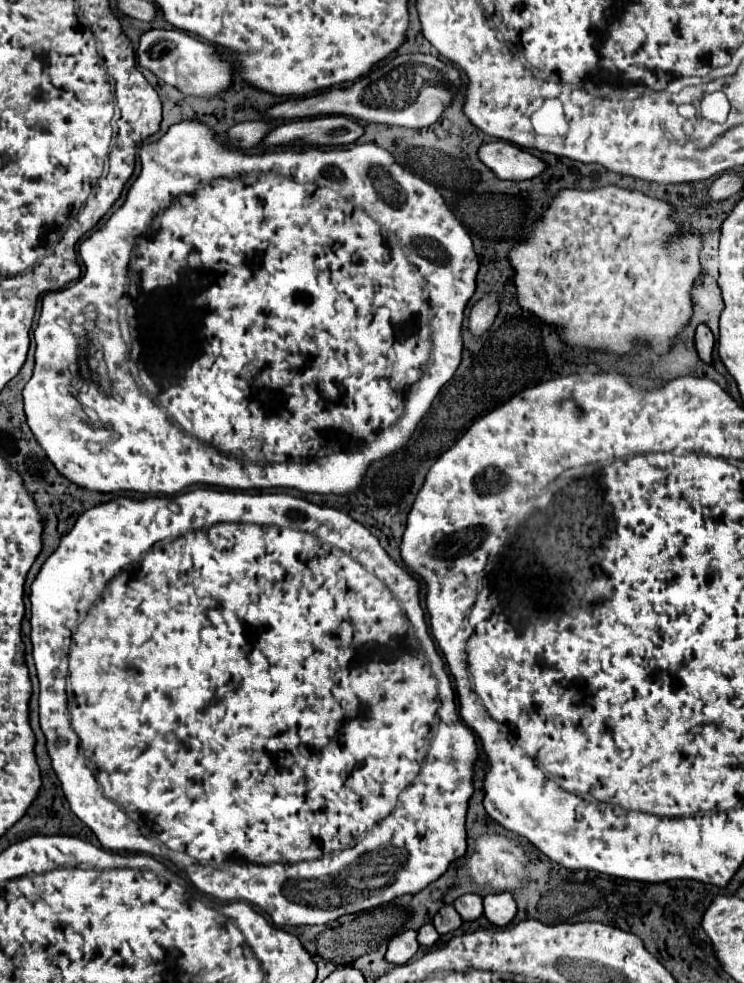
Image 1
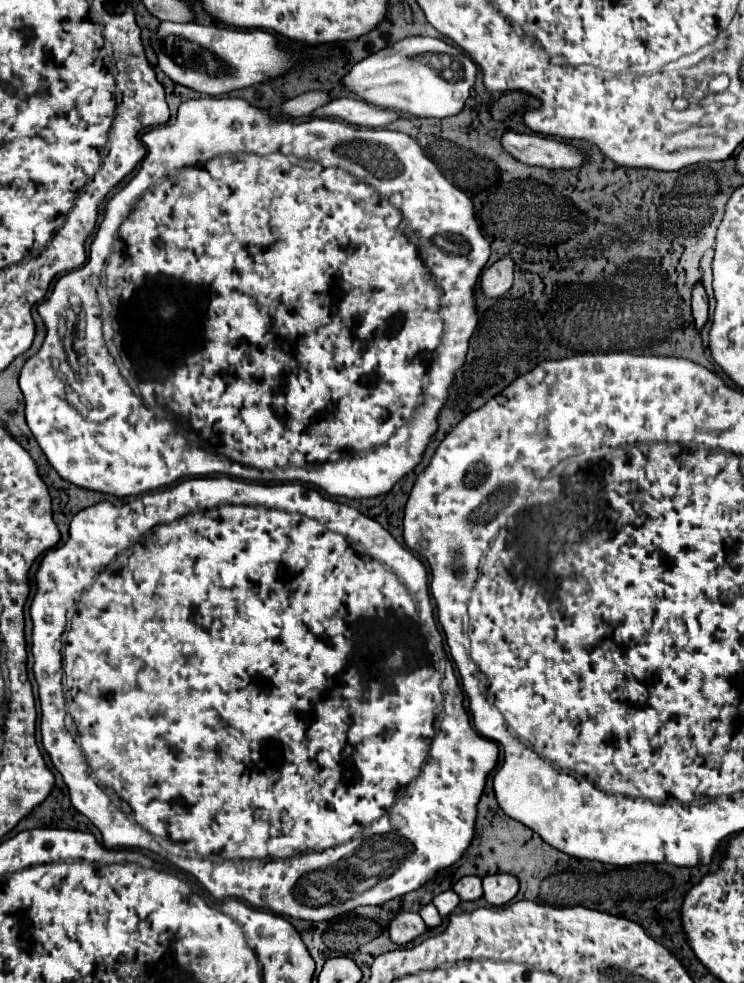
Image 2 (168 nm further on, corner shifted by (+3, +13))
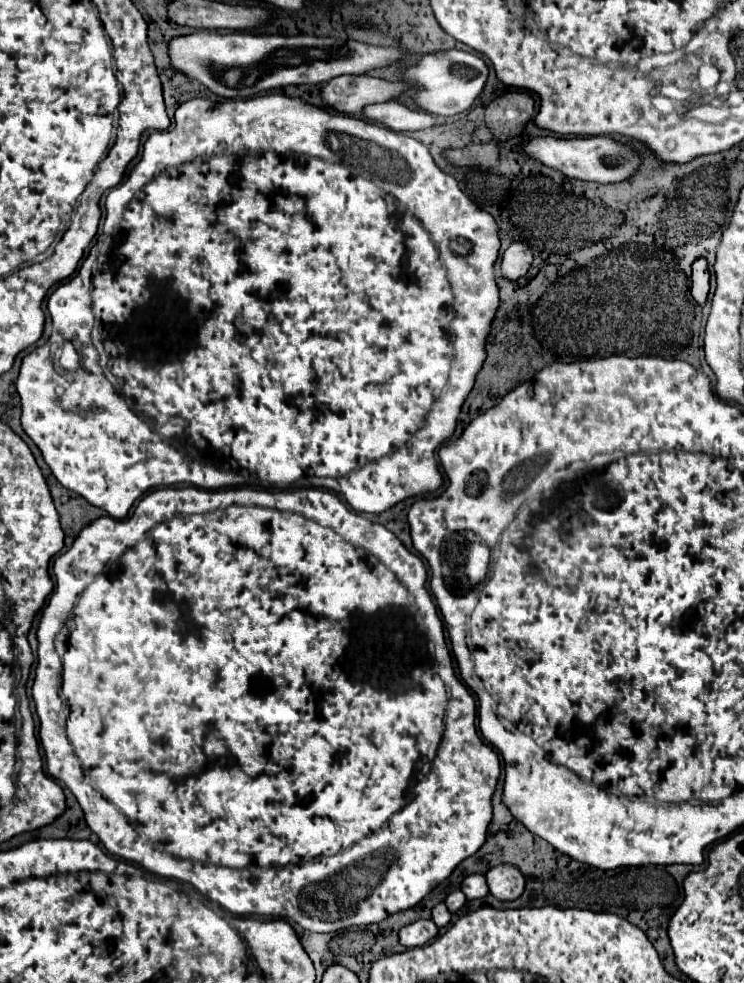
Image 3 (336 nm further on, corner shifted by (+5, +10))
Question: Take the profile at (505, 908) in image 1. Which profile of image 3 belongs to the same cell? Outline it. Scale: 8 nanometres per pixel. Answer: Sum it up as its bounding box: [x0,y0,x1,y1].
[486,865,526,901]

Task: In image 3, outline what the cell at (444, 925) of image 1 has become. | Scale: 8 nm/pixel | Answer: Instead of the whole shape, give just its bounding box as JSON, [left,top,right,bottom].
[446,889,466,913]

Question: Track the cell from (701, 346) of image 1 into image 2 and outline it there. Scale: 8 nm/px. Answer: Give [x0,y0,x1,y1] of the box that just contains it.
[692,284,708,330]

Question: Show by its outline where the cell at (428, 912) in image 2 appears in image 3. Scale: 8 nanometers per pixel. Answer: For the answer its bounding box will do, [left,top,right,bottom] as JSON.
[432,903,450,927]

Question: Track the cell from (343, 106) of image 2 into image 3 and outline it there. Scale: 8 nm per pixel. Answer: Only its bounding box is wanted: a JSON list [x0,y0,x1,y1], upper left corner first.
[364,101,436,131]

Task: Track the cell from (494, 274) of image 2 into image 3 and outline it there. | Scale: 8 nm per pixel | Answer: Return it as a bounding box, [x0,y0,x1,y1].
[502,239,532,279]

